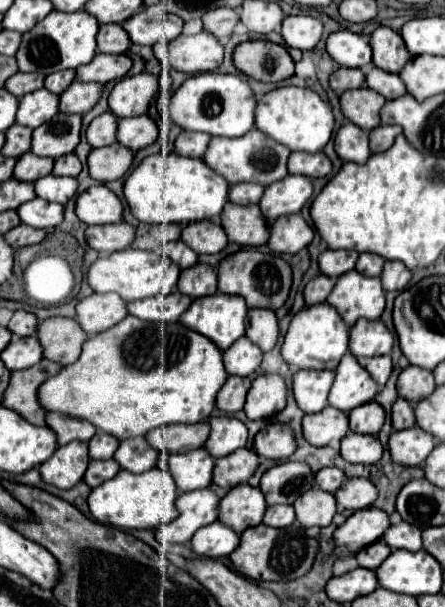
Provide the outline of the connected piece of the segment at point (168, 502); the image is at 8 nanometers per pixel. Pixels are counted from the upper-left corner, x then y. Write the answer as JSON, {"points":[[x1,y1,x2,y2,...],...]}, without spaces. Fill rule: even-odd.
{"points":[[158,467,146,471,146,473,130,473,130,471,118,471,118,475,98,487,94,487,88,495,88,507,90,513,98,523,114,525,120,529,156,529,162,523,168,523,176,517,176,483,172,481,172,475,166,471,160,471]]}

